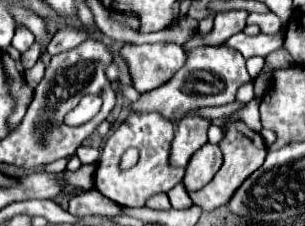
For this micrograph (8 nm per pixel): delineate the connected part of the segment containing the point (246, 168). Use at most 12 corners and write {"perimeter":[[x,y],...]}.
{"perimeter":[[246,124],[224,130],[222,168],[192,202],[216,210],[262,166],[266,146]]}

